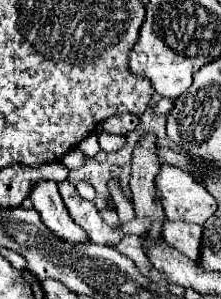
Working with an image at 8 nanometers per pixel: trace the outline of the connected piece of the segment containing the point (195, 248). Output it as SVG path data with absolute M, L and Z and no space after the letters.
M165 220L161 234L167 240L167 244L171 244L175 250L183 252L187 258L197 262L197 258L199 258L201 226L191 224L191 222L181 222L181 220L177 220L177 222Z

